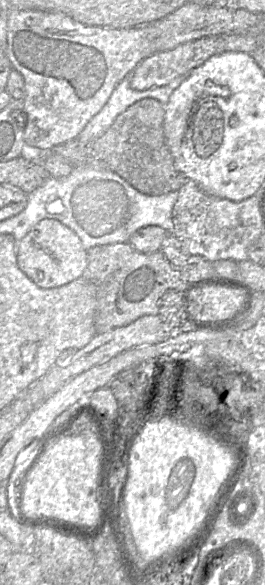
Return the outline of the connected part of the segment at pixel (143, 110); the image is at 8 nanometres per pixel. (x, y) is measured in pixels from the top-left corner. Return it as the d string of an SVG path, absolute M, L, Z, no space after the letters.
M143 98L129 106L116 118L108 130L90 142L74 139L58 145L50 151L28 151L26 148L26 154L22 156L29 156L32 160L43 163L46 155L52 152L67 159L74 168L93 166L111 170L145 195L157 196L168 192L178 192L189 179L176 169L174 159L166 145L163 127L164 116L165 105L153 98Z

